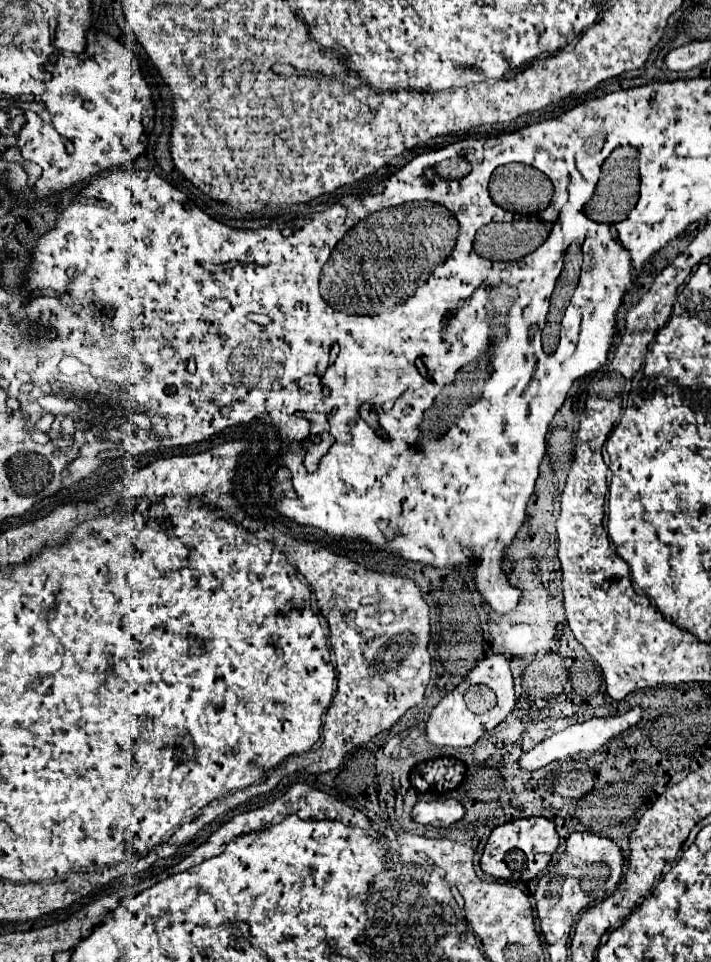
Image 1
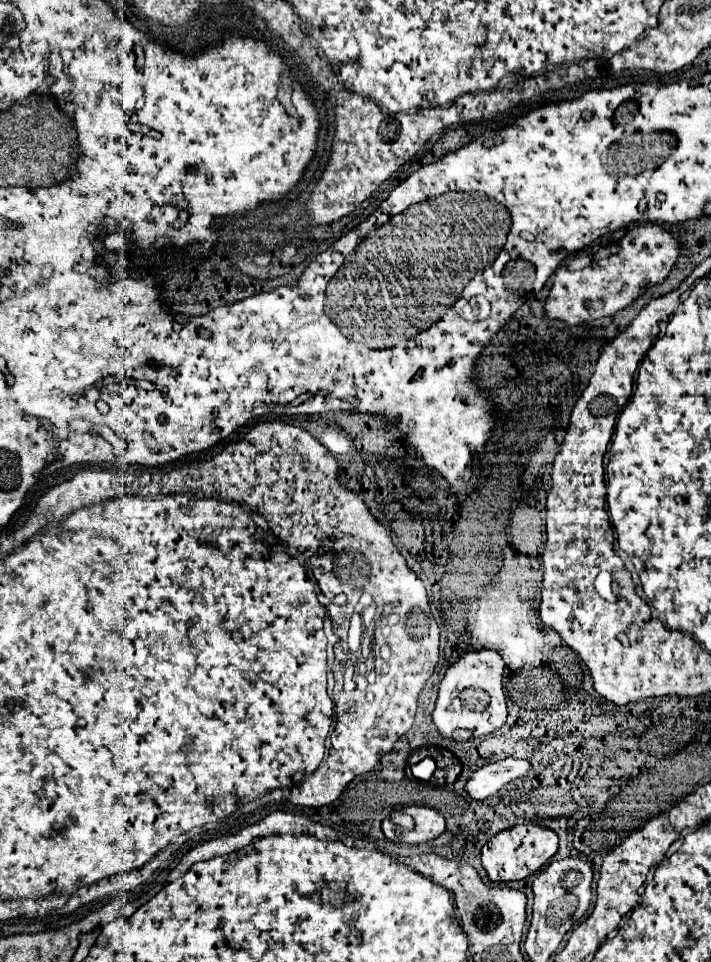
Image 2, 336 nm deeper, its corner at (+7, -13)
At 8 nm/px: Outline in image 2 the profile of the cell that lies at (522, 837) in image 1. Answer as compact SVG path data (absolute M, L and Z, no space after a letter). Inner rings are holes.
M522 824L508 830L498 832L494 838L490 838L482 848L482 866L488 872L488 878L496 884L512 882L512 880L524 880L530 874L538 872L556 852L558 848L558 836L550 828Z

